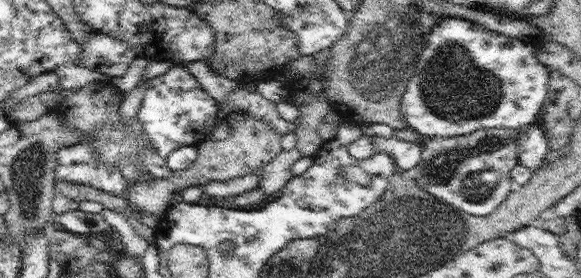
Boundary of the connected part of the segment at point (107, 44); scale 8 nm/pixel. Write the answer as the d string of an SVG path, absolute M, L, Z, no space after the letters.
M93 34L80 45L80 64L109 78L123 76L135 57L132 48L106 34Z

